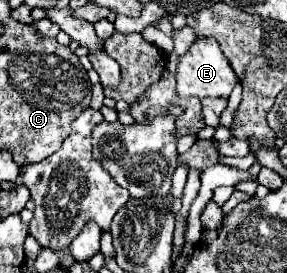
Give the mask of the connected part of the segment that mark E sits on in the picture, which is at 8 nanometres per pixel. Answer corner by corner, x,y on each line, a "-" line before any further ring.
198,38
194,42
194,46
180,58
176,82
178,82
178,92
184,98
190,98
190,96
196,96
200,100
204,100
204,98
230,98
234,86
238,84
238,76
230,68
230,64
228,64
224,52
220,50
220,46
216,44
216,40

